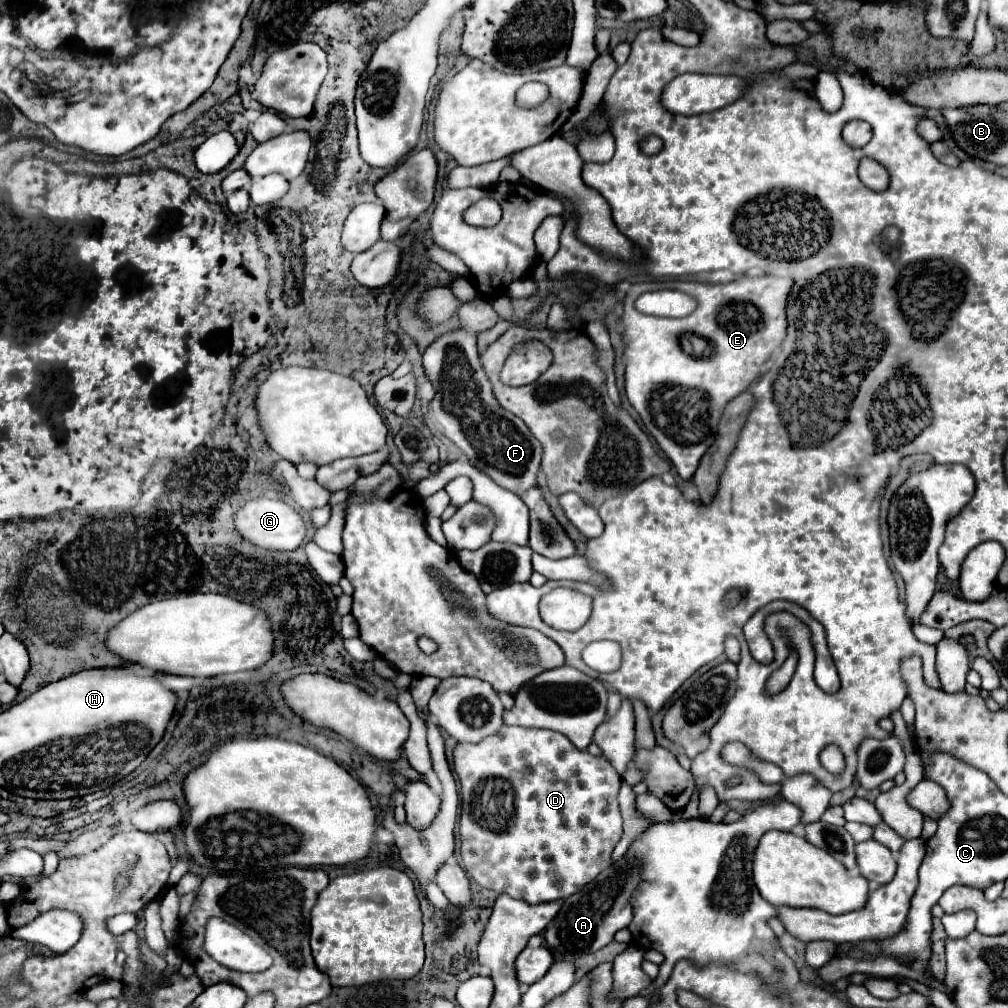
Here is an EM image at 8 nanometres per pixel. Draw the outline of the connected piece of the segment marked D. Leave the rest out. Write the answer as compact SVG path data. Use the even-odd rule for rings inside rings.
M504 725L496 735L490 735L488 739L482 739L480 743L458 743L454 747L454 771L460 779L460 797L462 797L462 813L460 813L460 841L462 841L462 861L468 877L472 877L480 887L492 889L498 895L508 893L514 899L522 899L530 905L536 903L550 903L558 899L568 899L570 895L578 893L584 885L588 885L600 871L604 871L612 861L612 851L616 843L620 841L622 827L620 827L620 809L618 809L618 791L622 785L620 773L608 763L606 757L590 755L588 751L580 751L572 745L572 741L556 731L548 729L526 729L526 727L508 727Z

